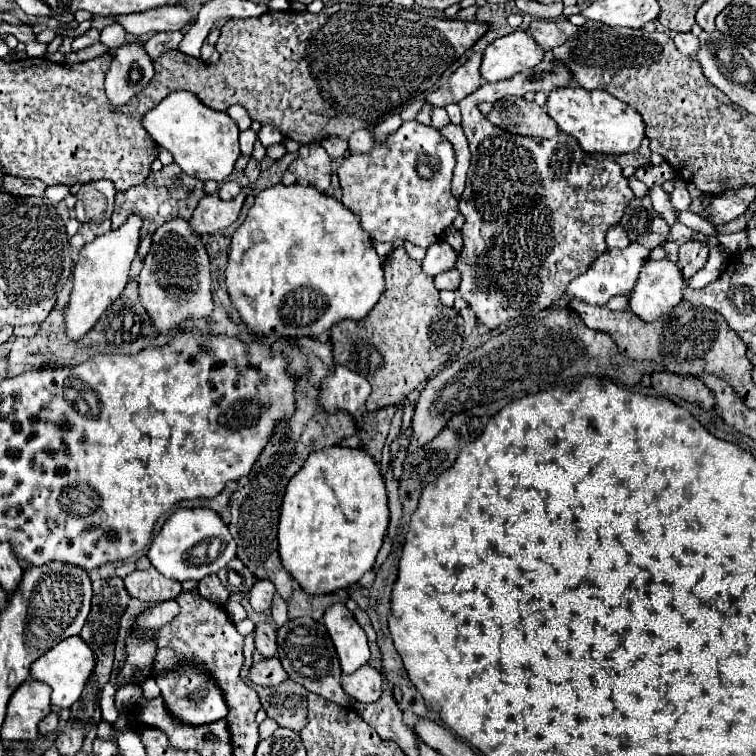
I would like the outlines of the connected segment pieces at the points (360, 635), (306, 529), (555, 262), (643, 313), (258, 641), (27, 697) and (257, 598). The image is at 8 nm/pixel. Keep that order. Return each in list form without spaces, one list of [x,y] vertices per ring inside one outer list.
[[[335,603],[333,607],[329,607],[323,623],[333,639],[345,675],[351,675],[359,667],[367,665],[369,645],[367,645],[365,631],[359,627],[359,623],[355,621],[355,617],[345,605]]]
[[[327,447],[311,453],[287,483],[277,525],[279,557],[307,595],[329,595],[373,569],[389,525],[385,481],[363,449]]]
[[[549,51],[535,69],[527,69],[503,81],[485,83],[475,93],[459,101],[463,113],[461,127],[471,151],[471,167],[467,171],[467,187],[459,203],[459,209],[465,215],[465,225],[461,229],[465,247],[459,253],[455,265],[461,271],[461,285],[457,291],[475,311],[479,321],[489,329],[495,329],[507,319],[517,317],[523,309],[543,311],[553,307],[555,301],[561,301],[567,285],[575,277],[585,273],[589,265],[607,251],[607,229],[621,221],[623,209],[635,197],[629,187],[629,179],[621,173],[621,165],[607,157],[601,159],[587,155],[579,147],[575,137],[565,133],[559,133],[551,139],[535,139],[525,135],[512,137],[512,133],[491,125],[477,109],[481,101],[495,103],[495,97],[519,97],[527,91],[551,91],[555,87],[565,87],[571,83],[571,73],[567,73],[567,69],[559,61],[553,61],[553,55]]]
[[[647,259],[633,293],[629,293],[629,311],[643,321],[657,321],[681,301],[683,289],[685,279],[675,263]]]
[[[271,623],[255,625],[255,647],[263,657],[275,657],[277,641],[275,641],[275,627]]]
[[[23,681],[9,699],[1,739],[35,741],[39,737],[37,725],[51,711],[49,693],[51,689],[47,689],[47,685],[41,685],[39,681]]]
[[[255,581],[251,593],[249,593],[249,603],[255,611],[263,613],[271,607],[271,599],[275,593],[275,585],[271,581]]]

